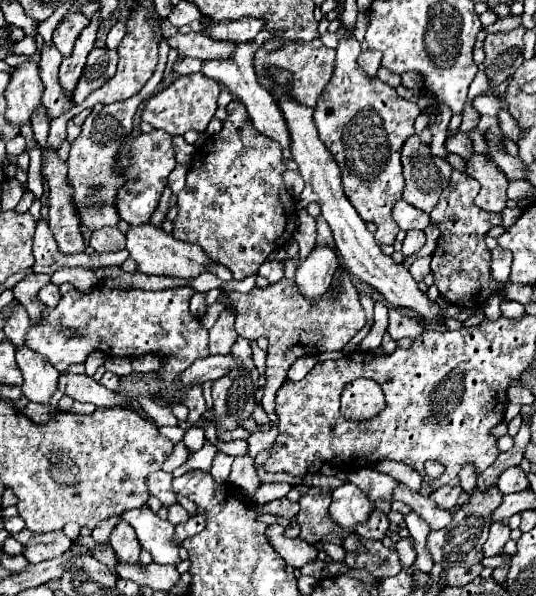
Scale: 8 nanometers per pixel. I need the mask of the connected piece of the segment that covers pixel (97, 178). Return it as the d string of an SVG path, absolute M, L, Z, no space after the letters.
M162 37L159 41L158 67L156 67L154 75L150 77L150 81L142 87L142 91L126 101L104 105L100 111L92 111L92 115L88 115L88 119L82 125L82 133L72 143L70 157L66 161L68 163L68 183L74 189L72 203L74 203L76 215L80 217L80 223L90 231L96 231L102 227L118 227L120 215L116 209L116 195L118 195L118 189L126 183L124 167L118 165L118 151L122 147L122 141L126 141L132 133L134 115L138 111L138 105L156 91L156 87L162 79L162 71L165 69L169 50L168 43Z

